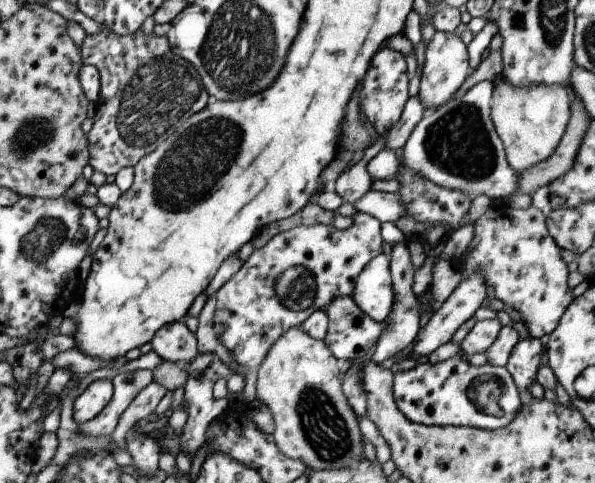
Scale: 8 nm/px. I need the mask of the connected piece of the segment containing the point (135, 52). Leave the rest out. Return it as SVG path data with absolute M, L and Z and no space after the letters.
M102 25L96 34L85 34L84 40L82 40L82 44L80 44L79 52L83 65L93 65L99 73L99 96L95 102L96 110L92 118L92 128L90 128L90 131L86 134L89 149L89 160L87 164L92 167L93 171L100 172L104 177L116 175L121 168L134 167L140 161L140 158L143 158L147 153L154 150L157 144L160 143L170 131L176 129L179 124L190 115L202 110L211 100L206 90L204 90L204 86L202 86L196 70L190 65L190 62L187 62L184 58L172 54L165 37L155 36L153 33L144 36L139 29L136 30L134 34L118 36L118 34L113 34L106 26Z

